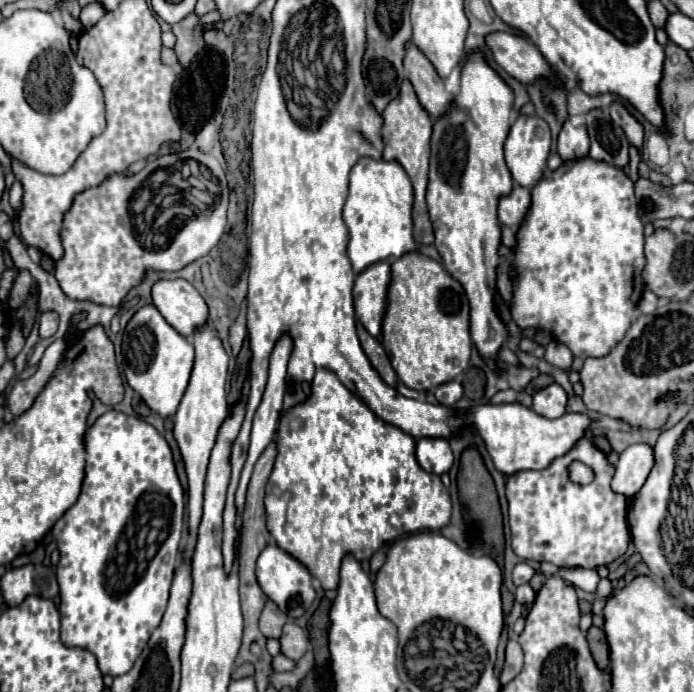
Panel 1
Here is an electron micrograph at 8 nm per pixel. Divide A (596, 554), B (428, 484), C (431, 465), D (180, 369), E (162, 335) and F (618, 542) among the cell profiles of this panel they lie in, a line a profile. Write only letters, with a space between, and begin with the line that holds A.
A F
B
C
D E

